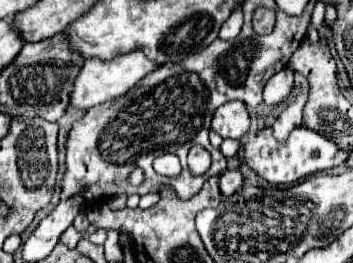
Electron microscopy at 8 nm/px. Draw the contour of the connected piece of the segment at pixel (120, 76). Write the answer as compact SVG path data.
M131 51L127 55L121 55L119 59L113 59L111 63L95 63L95 59L87 59L87 61L83 61L79 75L75 77L73 91L69 93L69 105L75 109L81 109L81 111L87 111L109 99L121 97L131 87L135 87L139 83L139 79L143 79L143 75L149 75L155 67L157 65L151 63L141 51Z

